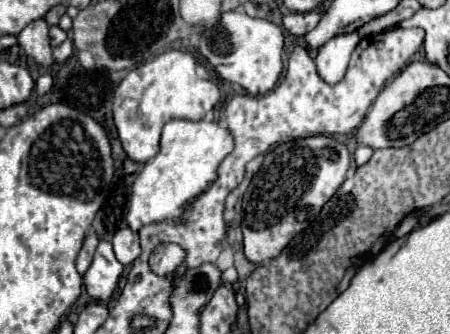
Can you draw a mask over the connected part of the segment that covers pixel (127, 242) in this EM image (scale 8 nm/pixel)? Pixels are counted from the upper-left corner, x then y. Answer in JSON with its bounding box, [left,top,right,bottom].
[112,228,140,266]

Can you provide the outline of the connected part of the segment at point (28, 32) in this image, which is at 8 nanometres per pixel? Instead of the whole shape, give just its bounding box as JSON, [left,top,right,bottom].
[18,20,54,66]

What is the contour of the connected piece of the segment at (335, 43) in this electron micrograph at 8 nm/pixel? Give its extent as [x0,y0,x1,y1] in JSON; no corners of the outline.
[314,32,360,84]

